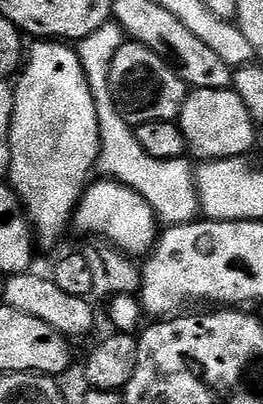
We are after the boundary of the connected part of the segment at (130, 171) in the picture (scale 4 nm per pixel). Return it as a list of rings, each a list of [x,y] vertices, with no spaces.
[[[110,22],[104,24],[103,26],[99,26],[99,30],[95,30],[95,34],[87,34],[87,38],[83,38],[77,45],[77,56],[81,59],[81,65],[83,66],[83,70],[85,71],[85,77],[87,78],[87,82],[89,83],[89,89],[91,90],[91,94],[95,98],[95,102],[97,103],[97,113],[99,114],[99,134],[101,135],[101,153],[97,156],[97,168],[99,169],[100,175],[102,177],[118,180],[120,184],[123,186],[127,186],[131,190],[135,190],[135,194],[139,194],[144,198],[145,201],[149,203],[149,205],[153,208],[154,212],[157,213],[157,219],[160,221],[162,225],[172,226],[174,224],[191,224],[194,220],[198,219],[199,216],[199,205],[195,199],[195,168],[191,163],[188,164],[188,159],[182,158],[180,160],[160,160],[159,158],[151,158],[151,154],[147,154],[147,150],[143,150],[143,146],[139,146],[139,142],[137,141],[137,133],[131,127],[128,120],[123,119],[120,114],[117,112],[117,107],[113,104],[113,99],[111,98],[111,90],[109,89],[109,75],[111,74],[111,62],[115,62],[115,54],[119,54],[119,50],[121,49],[122,44],[126,43],[127,37],[124,32],[121,31],[121,27],[118,26],[115,22]]]

